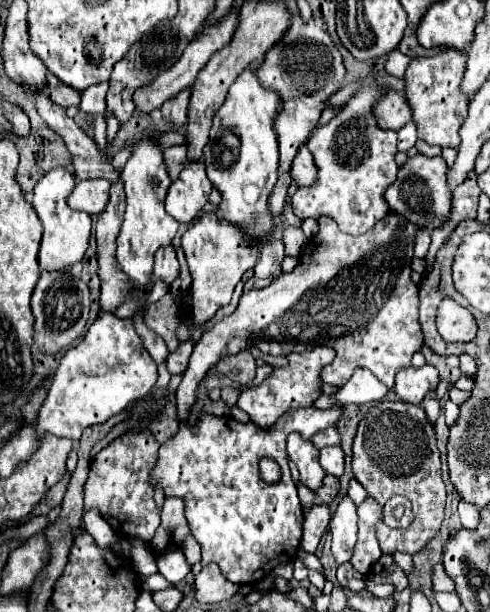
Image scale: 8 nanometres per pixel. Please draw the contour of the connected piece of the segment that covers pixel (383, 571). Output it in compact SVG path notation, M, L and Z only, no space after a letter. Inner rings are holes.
M383 555L371 569L369 579L377 581L377 583L391 583L395 587L395 591L403 591L409 583L405 573L397 567L397 563L393 561L391 555Z

